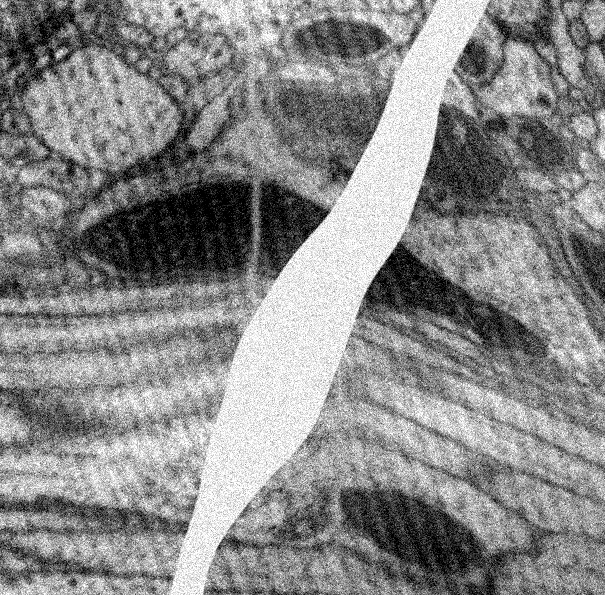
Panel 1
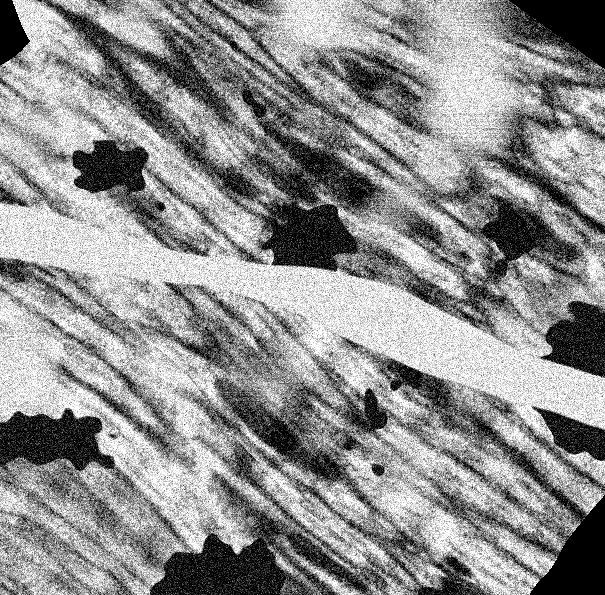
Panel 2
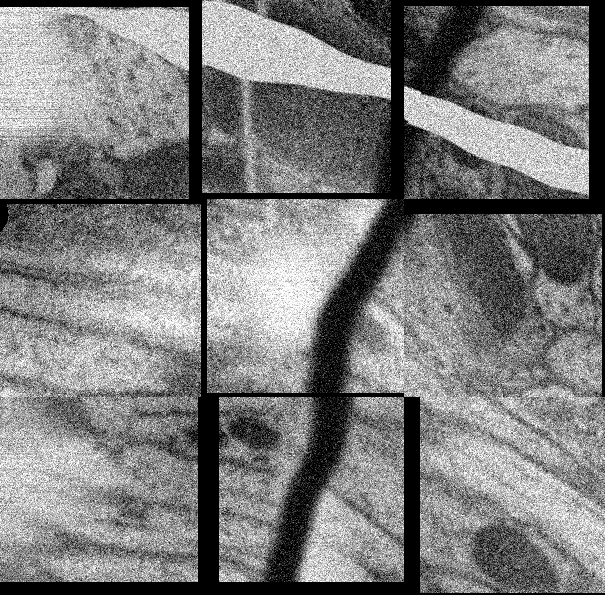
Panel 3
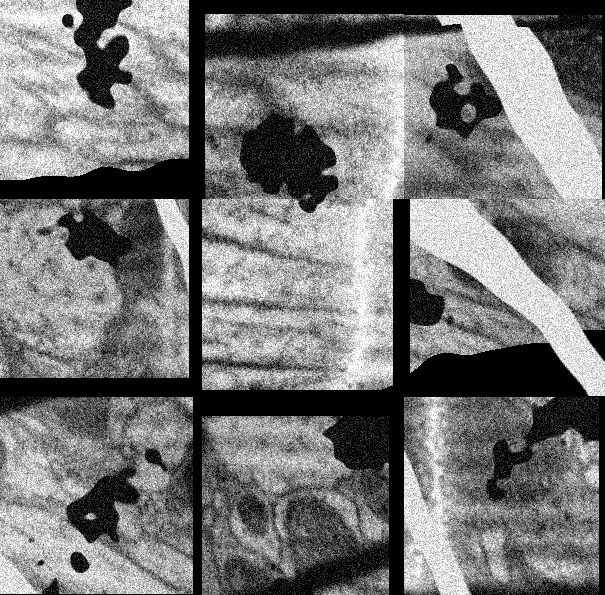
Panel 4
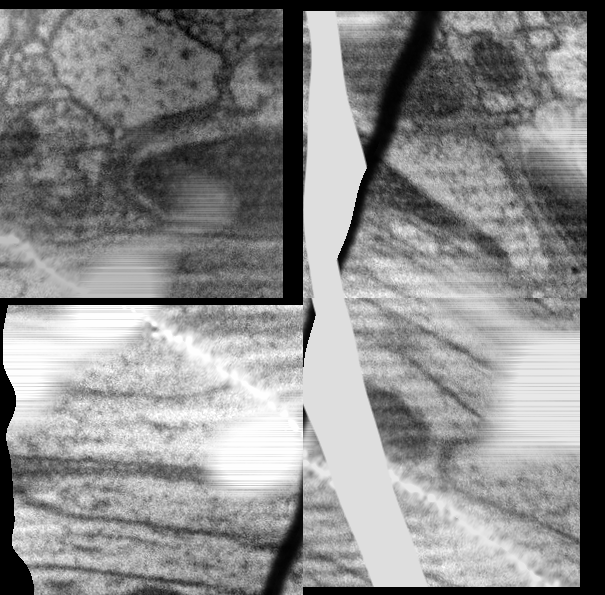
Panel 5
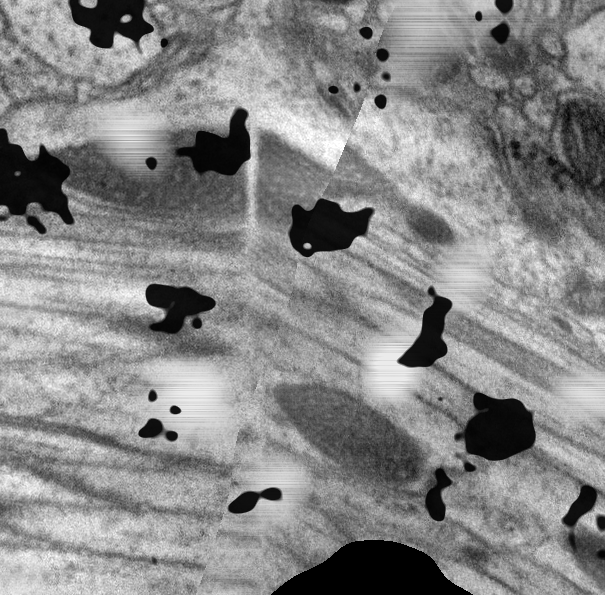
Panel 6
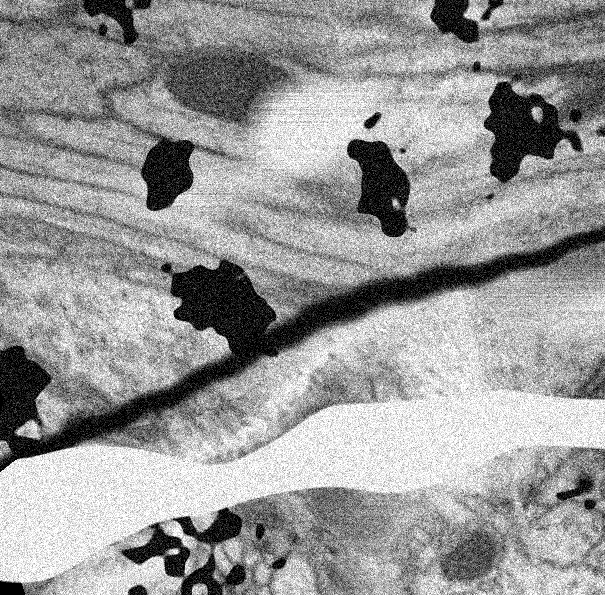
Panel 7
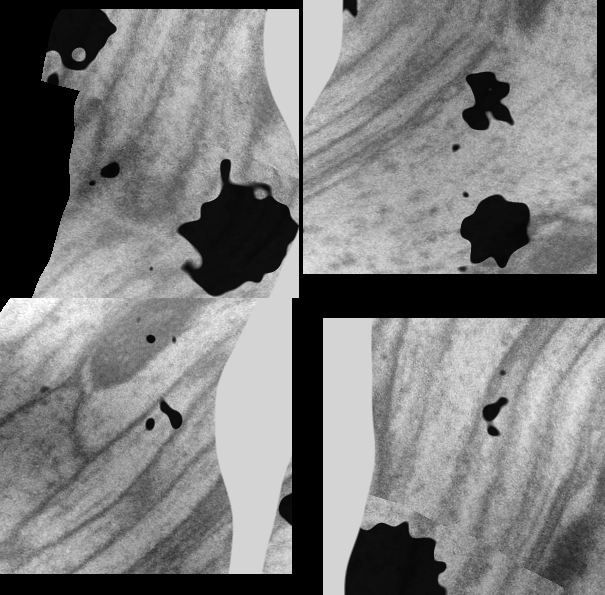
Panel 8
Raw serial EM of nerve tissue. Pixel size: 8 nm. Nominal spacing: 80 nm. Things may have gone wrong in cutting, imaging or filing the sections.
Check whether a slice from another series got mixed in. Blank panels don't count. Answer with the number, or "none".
2

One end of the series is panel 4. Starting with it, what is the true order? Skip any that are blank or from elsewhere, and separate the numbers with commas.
4, 3, 5, 1, 6, 7, 8

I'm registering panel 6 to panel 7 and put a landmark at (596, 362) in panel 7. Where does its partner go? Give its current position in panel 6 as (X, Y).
(143, 81)

